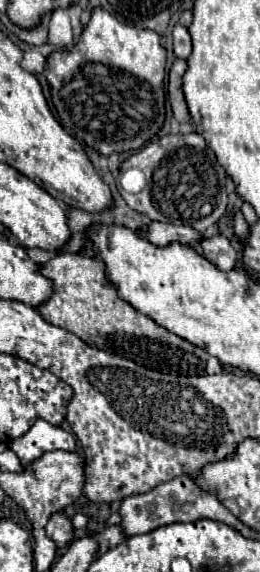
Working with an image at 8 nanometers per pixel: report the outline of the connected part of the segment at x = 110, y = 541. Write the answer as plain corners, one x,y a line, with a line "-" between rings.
107,526
103,532
97,534
97,542
99,542
99,548
97,548
97,556
103,556
107,550
115,548
119,542
125,540
125,534
121,532
119,526

